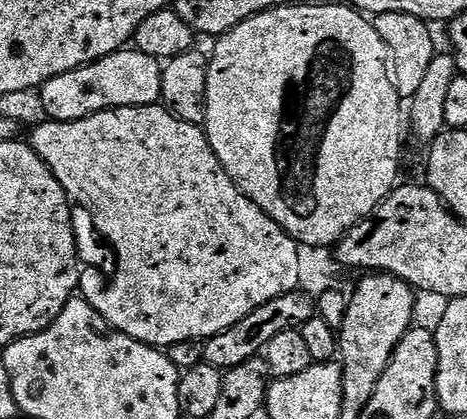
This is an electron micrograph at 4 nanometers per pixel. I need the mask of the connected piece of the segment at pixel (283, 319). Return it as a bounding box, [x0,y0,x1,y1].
[203,291,314,371]

